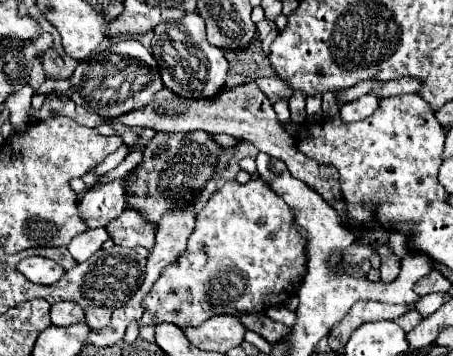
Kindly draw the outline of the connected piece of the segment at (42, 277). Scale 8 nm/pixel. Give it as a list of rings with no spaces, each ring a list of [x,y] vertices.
[[[27,257],[17,263],[17,271],[21,275],[25,275],[25,279],[29,279],[31,283],[37,283],[37,285],[53,285],[65,273],[61,265],[57,265],[55,261],[45,259],[45,257]]]

